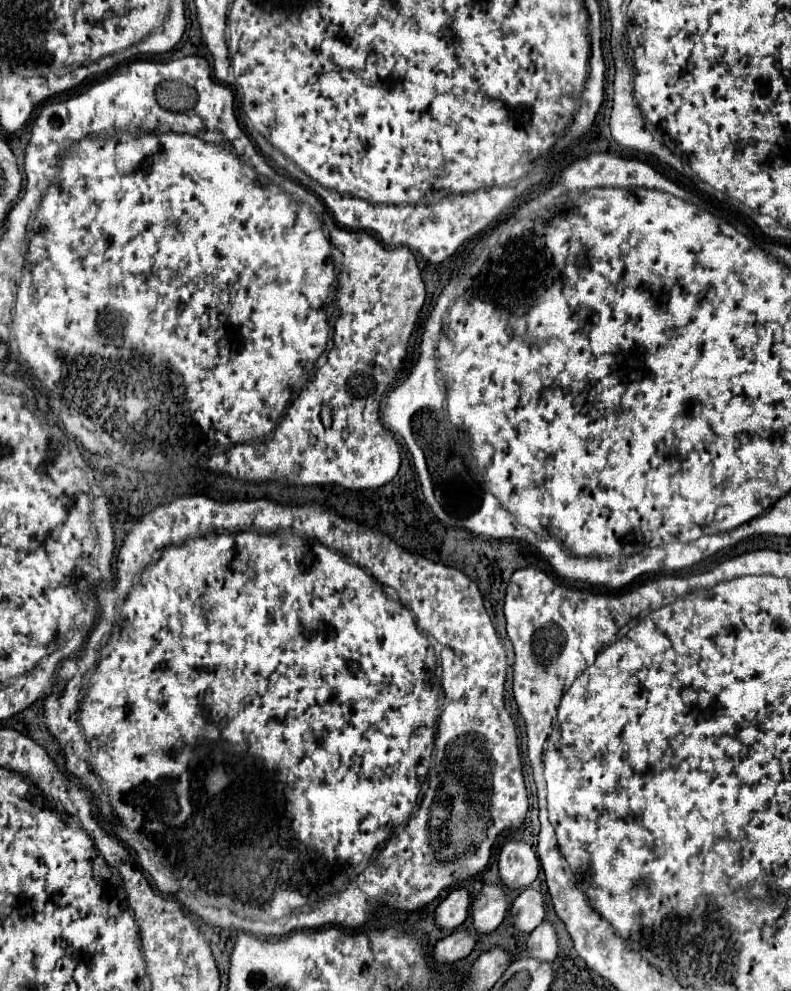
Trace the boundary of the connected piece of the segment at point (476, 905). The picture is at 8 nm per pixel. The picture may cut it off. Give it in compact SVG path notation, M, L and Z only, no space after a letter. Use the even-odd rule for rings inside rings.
M485 885L471 905L473 929L481 935L493 933L503 923L507 909L509 909L509 899L507 899L505 887Z

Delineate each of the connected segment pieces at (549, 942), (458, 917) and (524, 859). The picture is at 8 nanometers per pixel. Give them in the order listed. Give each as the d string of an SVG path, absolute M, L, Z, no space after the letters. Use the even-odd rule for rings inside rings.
M543 921L527 939L529 957L539 961L553 961L557 957L557 933L549 921Z
M455 889L449 893L447 899L441 901L441 905L437 905L435 909L435 923L441 929L457 929L469 913L469 891L467 889Z
M509 839L499 855L499 877L507 889L529 887L539 873L539 859L531 845L519 839Z

